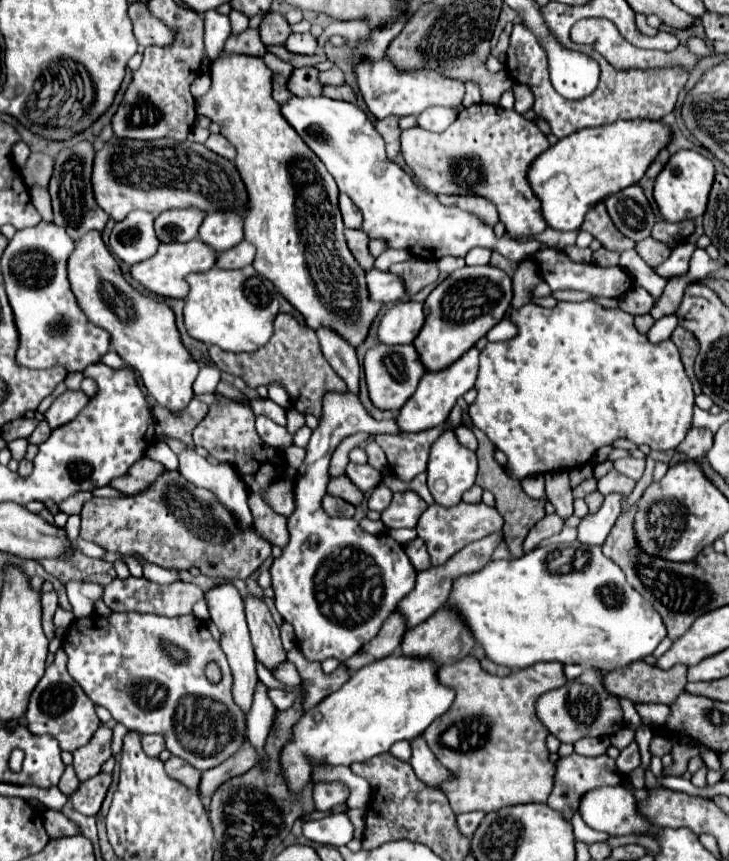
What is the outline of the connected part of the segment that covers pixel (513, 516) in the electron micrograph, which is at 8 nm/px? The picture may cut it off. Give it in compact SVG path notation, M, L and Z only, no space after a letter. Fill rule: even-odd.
M464 410L462 412L462 422L474 432L474 436L478 438L478 450L476 450L476 456L478 456L478 478L476 478L476 484L484 490L490 490L496 498L496 510L502 514L504 518L504 528L502 528L502 534L504 534L504 542L510 550L510 554L514 558L522 556L522 542L526 538L526 534L530 532L530 528L540 520L544 518L544 504L546 504L546 498L544 500L534 500L530 496L524 494L522 486L520 486L520 480L512 480L506 476L506 472L502 470L502 466L494 460L494 444L484 436L482 430L478 430L474 424L472 424L472 418L468 416L468 412Z

